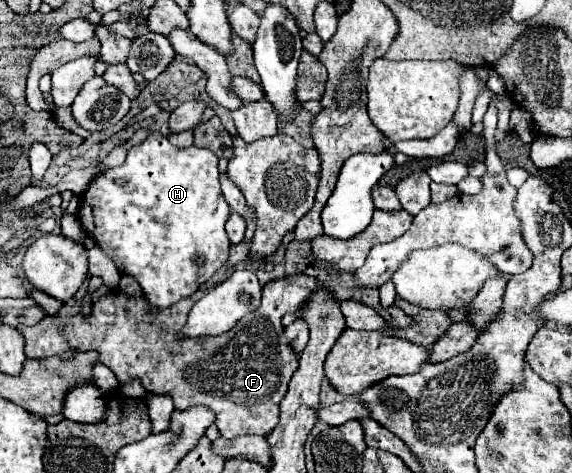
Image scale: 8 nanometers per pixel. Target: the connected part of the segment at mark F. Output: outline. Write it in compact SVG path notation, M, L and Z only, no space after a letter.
M303 273L287 275L267 283L263 287L263 301L255 317L253 313L243 317L243 321L239 321L233 331L227 331L219 337L179 337L179 329L183 329L187 313L195 305L195 299L191 297L181 299L167 309L157 309L157 313L151 315L153 307L147 303L145 297L127 297L119 289L111 289L97 303L93 303L93 313L89 313L88 317L81 314L81 300L71 298L78 304L73 307L72 313L64 310L64 303L56 317L47 316L33 327L19 325L17 331L25 337L27 359L47 359L53 355L63 355L67 351L79 349L83 341L83 351L97 351L99 363L109 367L121 385L139 377L149 393L171 395L175 409L189 409L195 405L205 405L213 409L217 413L215 425L221 437L235 439L241 435L267 435L271 433L271 429L275 429L279 421L279 401L283 401L291 375L299 367L299 355L295 355L291 345L287 345L287 337L283 337L285 327L281 325L281 317L285 313L299 313L299 309L303 309L303 301L311 297L311 289L315 289L315 285L319 285L317 279Z

